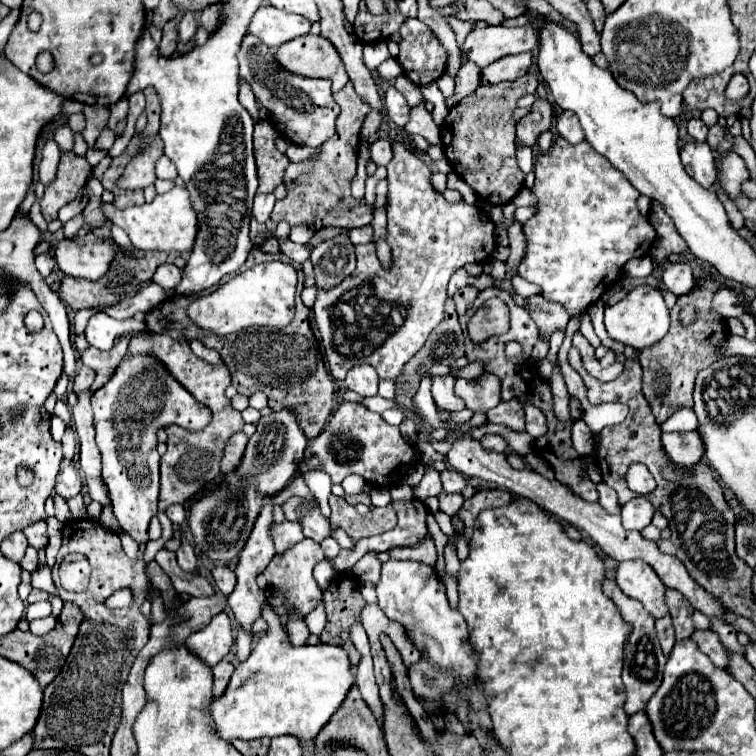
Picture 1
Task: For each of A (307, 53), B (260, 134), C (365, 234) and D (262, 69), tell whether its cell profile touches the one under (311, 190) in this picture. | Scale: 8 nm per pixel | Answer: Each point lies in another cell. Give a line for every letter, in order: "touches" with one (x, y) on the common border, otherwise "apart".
A: touches (341, 88)
B: touches (284, 171)
C: touches (359, 226)
D: touches (335, 120)

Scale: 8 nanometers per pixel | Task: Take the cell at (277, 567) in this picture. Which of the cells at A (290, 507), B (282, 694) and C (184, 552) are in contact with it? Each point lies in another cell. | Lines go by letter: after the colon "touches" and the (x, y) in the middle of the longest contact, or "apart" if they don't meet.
A: apart
B: touches (277, 613)
C: apart

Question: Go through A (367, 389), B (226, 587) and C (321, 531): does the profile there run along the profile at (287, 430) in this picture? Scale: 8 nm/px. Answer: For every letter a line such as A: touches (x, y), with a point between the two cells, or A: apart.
A: apart
B: touches (220, 565)
C: apart

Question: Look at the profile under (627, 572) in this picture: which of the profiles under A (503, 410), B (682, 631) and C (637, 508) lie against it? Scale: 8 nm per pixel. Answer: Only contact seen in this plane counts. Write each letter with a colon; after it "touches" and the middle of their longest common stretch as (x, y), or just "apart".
A: apart
B: touches (665, 602)
C: apart

